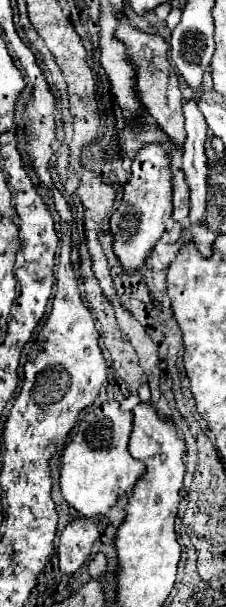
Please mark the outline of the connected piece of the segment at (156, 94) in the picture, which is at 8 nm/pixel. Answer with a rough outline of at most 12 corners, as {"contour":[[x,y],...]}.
{"contour":[[119,21],[147,113],[183,151],[183,97],[161,35]]}

